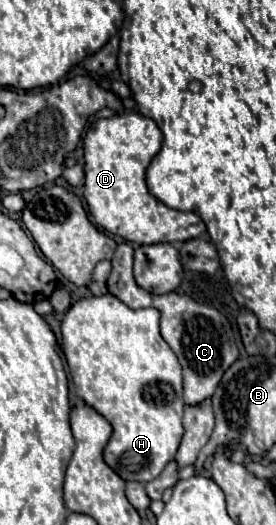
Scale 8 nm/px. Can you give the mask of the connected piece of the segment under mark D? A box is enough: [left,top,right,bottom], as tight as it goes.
[82,111,206,245]

